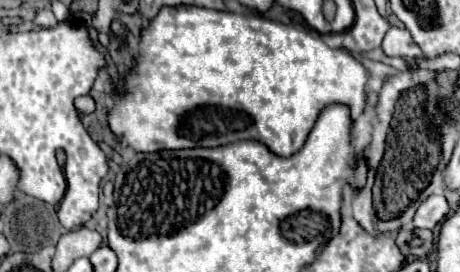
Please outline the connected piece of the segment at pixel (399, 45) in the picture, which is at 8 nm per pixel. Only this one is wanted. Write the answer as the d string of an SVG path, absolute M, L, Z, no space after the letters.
M390 27L388 29L388 33L384 35L384 41L382 41L382 51L388 57L406 57L406 59L420 57L420 49L410 39L408 31L406 29L398 29L398 27Z

